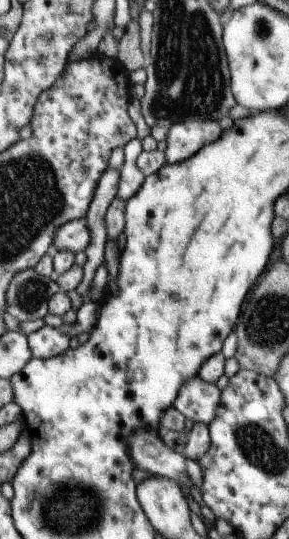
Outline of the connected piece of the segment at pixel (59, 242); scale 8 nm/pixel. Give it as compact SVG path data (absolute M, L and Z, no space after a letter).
M86 219L70 220L54 231L51 252L70 251L76 254L84 251L88 243L90 243L90 233L86 227Z

